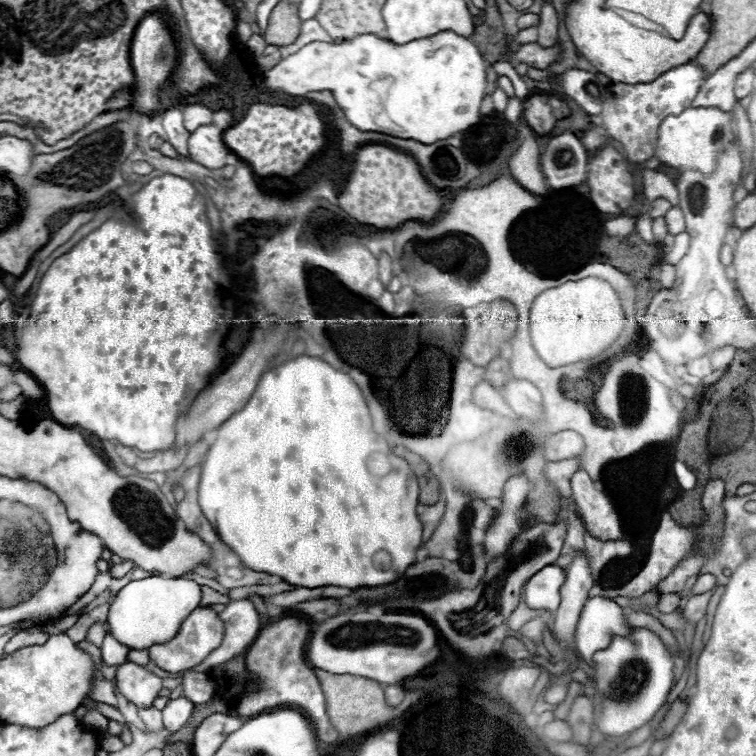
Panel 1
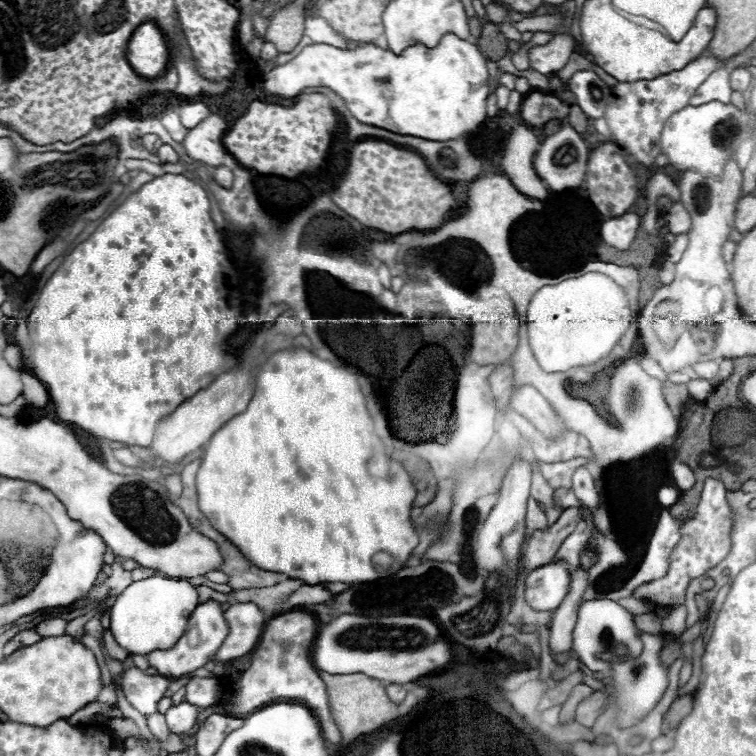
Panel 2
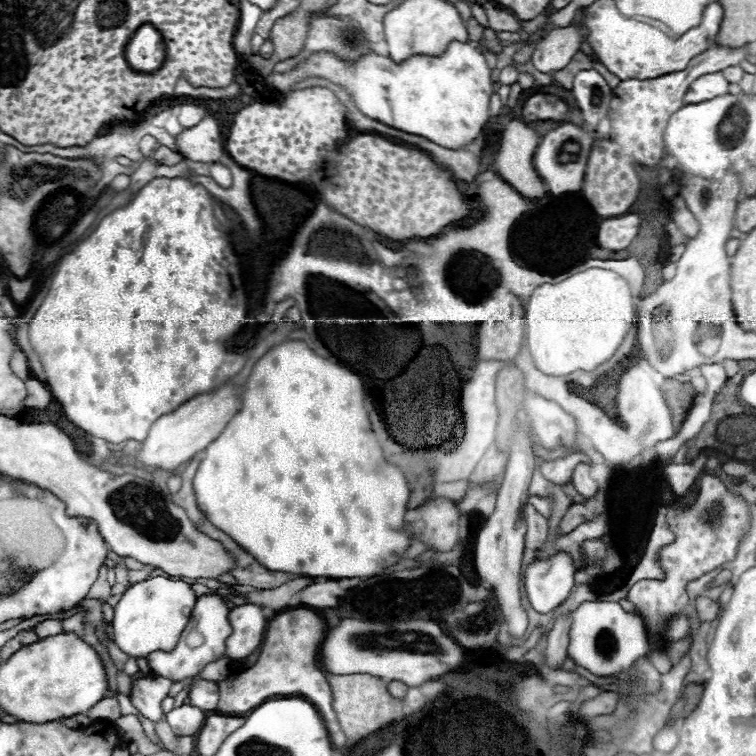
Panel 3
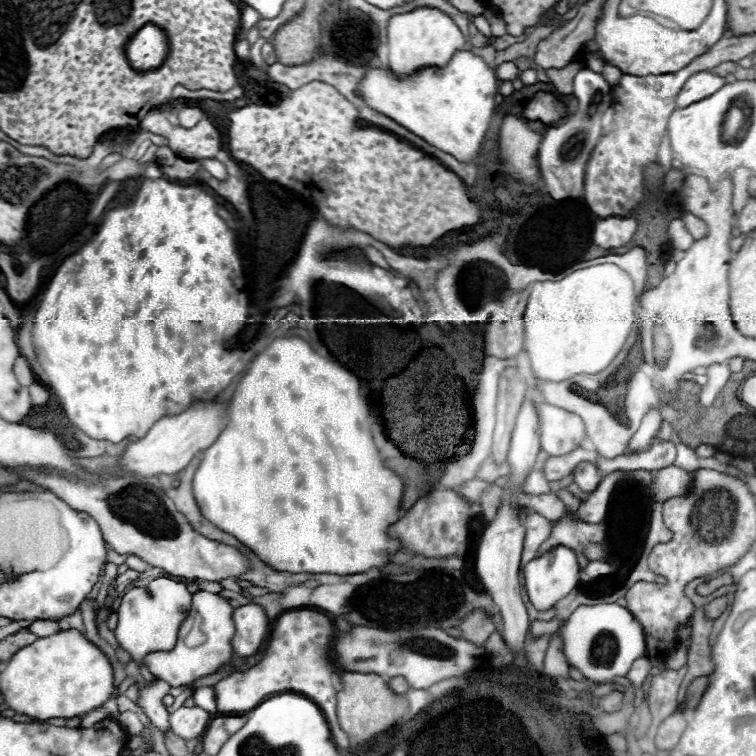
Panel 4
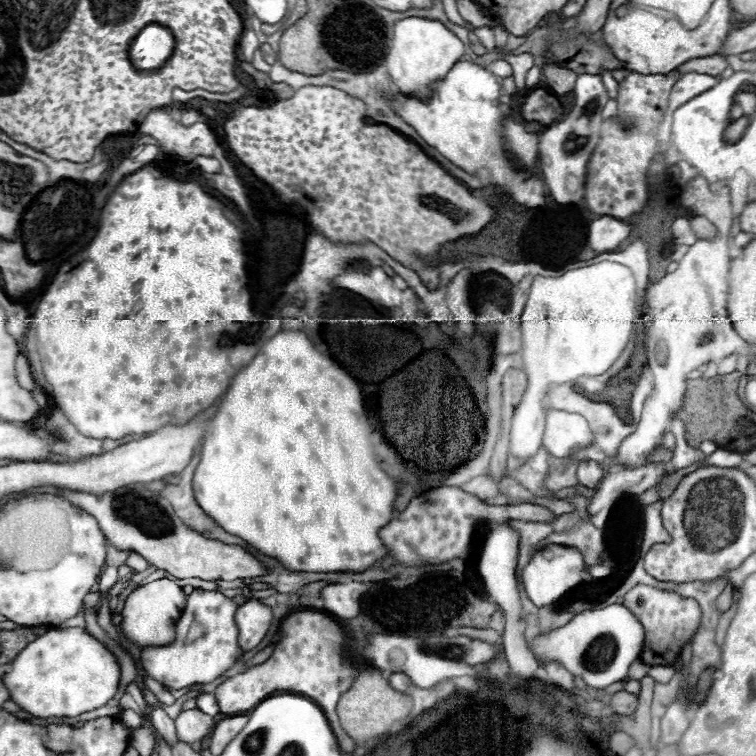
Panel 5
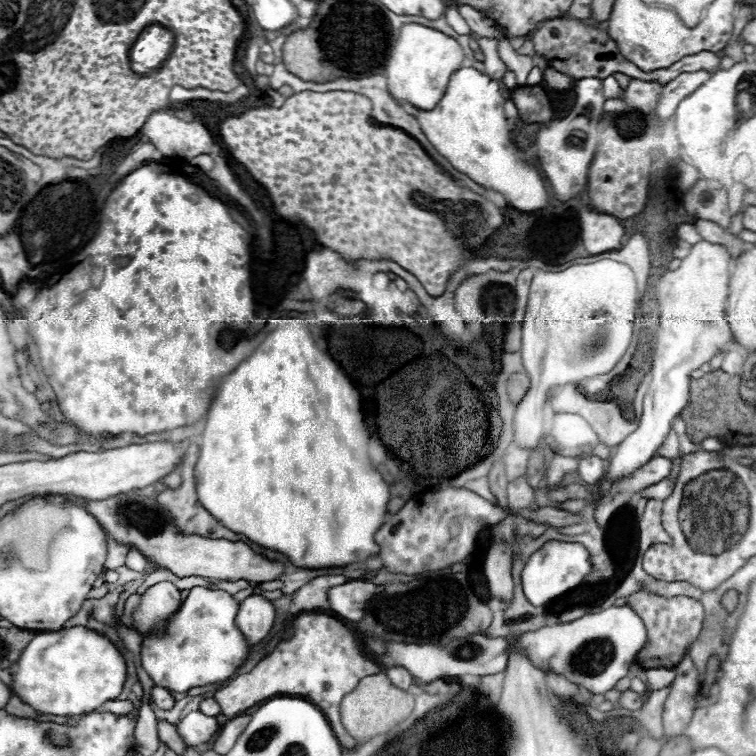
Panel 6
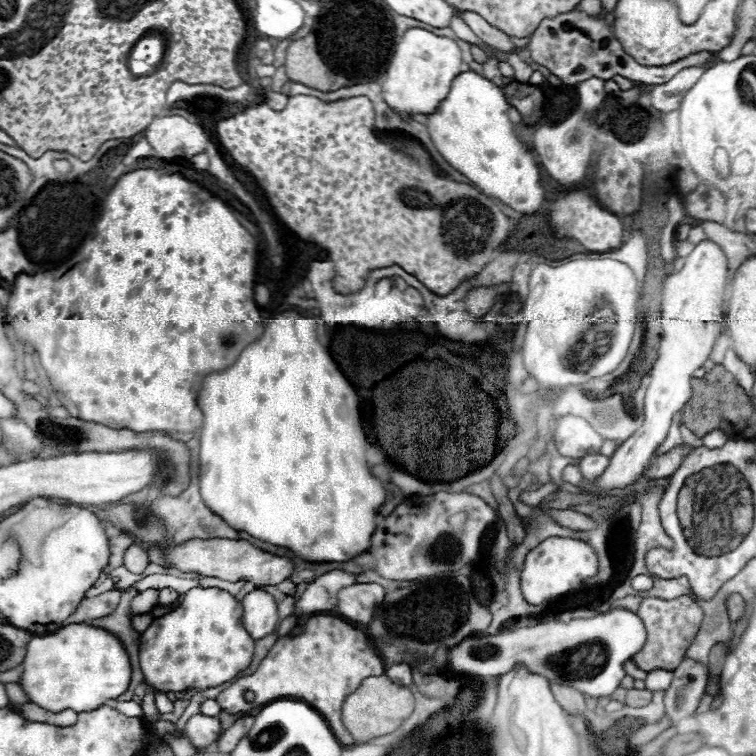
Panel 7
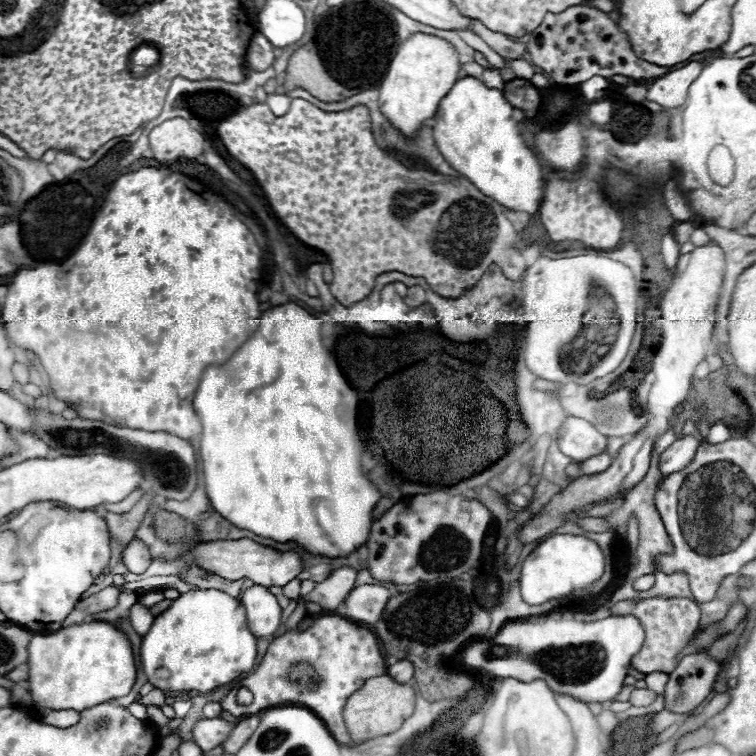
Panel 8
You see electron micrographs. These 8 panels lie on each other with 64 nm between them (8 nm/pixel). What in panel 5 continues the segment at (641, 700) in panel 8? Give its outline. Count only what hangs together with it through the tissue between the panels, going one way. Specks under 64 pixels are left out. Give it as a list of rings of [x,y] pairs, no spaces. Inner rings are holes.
[[[616,692],[612,696],[612,702],[610,702],[610,708],[618,714],[634,714],[638,706],[638,696],[636,694],[630,694],[630,692]]]

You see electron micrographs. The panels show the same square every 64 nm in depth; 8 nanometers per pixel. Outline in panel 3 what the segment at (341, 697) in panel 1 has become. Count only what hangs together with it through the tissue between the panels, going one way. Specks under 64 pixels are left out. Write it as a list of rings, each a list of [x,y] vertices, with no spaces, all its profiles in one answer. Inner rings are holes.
[[[328,674],[326,678],[330,680],[330,686],[332,686],[334,712],[336,712],[338,724],[340,724],[342,732],[346,732],[350,746],[402,716],[402,706],[404,706],[402,700],[390,696],[382,678],[366,676],[366,674],[354,674],[354,676]]]

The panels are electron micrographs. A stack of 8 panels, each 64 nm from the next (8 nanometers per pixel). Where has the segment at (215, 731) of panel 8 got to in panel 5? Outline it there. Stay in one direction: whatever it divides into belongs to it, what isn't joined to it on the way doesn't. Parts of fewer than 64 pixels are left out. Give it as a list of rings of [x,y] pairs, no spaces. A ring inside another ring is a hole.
[[[194,708],[194,710],[180,712],[180,716],[174,720],[174,726],[176,726],[178,738],[186,744],[192,744],[192,742],[204,740],[214,730],[216,722],[212,716]]]

